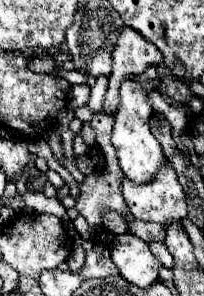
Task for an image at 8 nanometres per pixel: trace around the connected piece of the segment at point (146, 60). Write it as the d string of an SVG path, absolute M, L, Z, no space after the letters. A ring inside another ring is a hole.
M126 26L114 50L114 64L112 64L114 70L108 80L108 92L104 96L102 112L114 116L120 104L120 96L118 96L120 84L124 80L140 76L148 66L158 66L158 64L162 64L162 54L158 52L158 48L154 48L154 44L150 44L148 40L142 40L138 32Z

